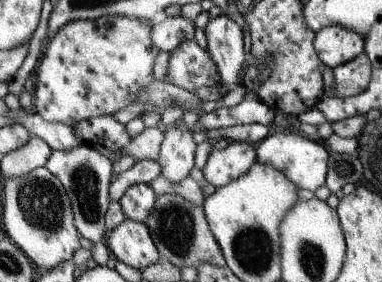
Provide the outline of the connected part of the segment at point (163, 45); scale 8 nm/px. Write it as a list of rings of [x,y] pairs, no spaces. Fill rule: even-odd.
[[[166,16],[159,23],[153,23],[149,34],[151,42],[163,52],[171,52],[182,42],[192,40],[194,35],[194,24],[192,20],[177,16]]]

